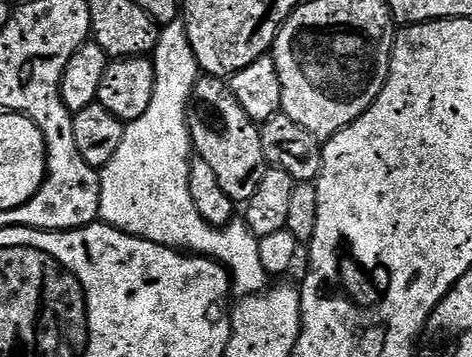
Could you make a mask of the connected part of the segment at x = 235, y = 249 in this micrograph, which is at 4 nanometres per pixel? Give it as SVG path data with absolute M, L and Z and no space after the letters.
M184 21L167 24L160 27L160 31L157 47L151 55L155 68L155 92L151 96L151 104L139 120L126 125L119 152L115 152L115 156L111 156L111 160L107 160L107 164L99 170L100 221L122 230L124 234L160 246L212 258L229 274L234 295L260 294L267 286L267 275L259 260L261 239L253 235L243 220L234 220L225 226L207 224L207 220L199 216L195 200L191 200L189 164L195 151L189 138L189 125L185 121L189 98L197 86L199 67Z

